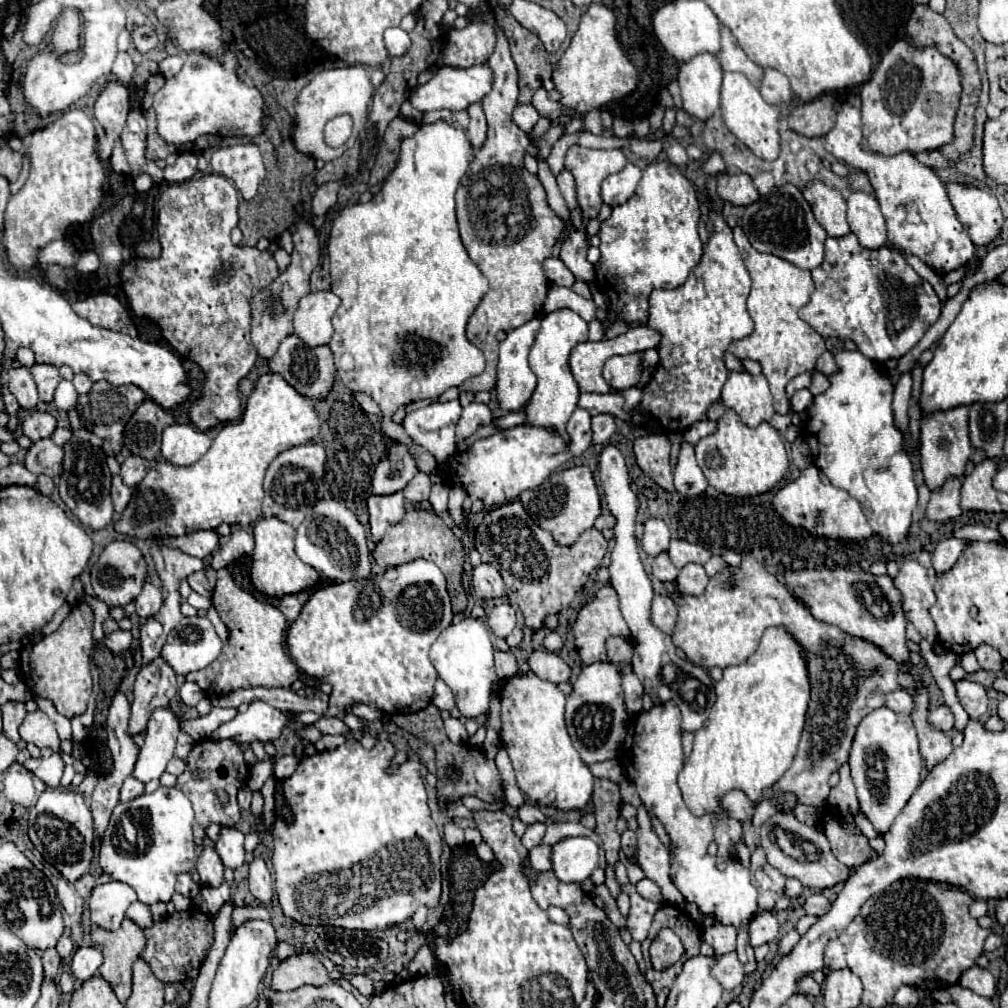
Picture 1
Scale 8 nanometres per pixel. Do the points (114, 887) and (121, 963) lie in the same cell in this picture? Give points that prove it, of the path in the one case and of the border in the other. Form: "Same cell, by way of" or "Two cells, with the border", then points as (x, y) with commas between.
Two cells, with the border (91, 926), (101, 927), (105, 930), (118, 930), (118, 927), (121, 926), (121, 922), (123, 922), (123, 920), (126, 917)

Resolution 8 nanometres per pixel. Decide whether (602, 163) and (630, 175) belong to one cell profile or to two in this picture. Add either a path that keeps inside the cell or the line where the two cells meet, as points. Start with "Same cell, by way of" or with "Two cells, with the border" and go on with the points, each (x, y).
Two cells, with the border (604, 203), (601, 198), (601, 184), (603, 180), (611, 174), (620, 172), (628, 162)

